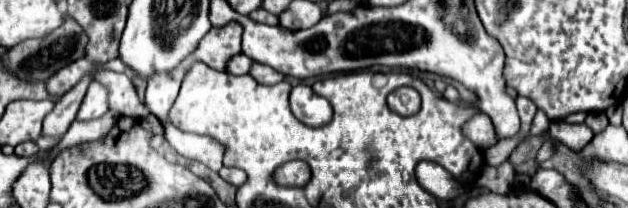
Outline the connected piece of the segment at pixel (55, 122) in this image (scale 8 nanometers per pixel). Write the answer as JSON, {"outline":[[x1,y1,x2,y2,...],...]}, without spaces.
{"outline":[[85,76,77,86,73,86,67,94,63,94,55,102,55,108,43,120,43,134,61,138,67,132,67,128,71,126,71,122,77,116,77,110,81,106,81,100,83,100,83,96,85,96,87,86,91,84,91,80,93,80,91,76]]}

